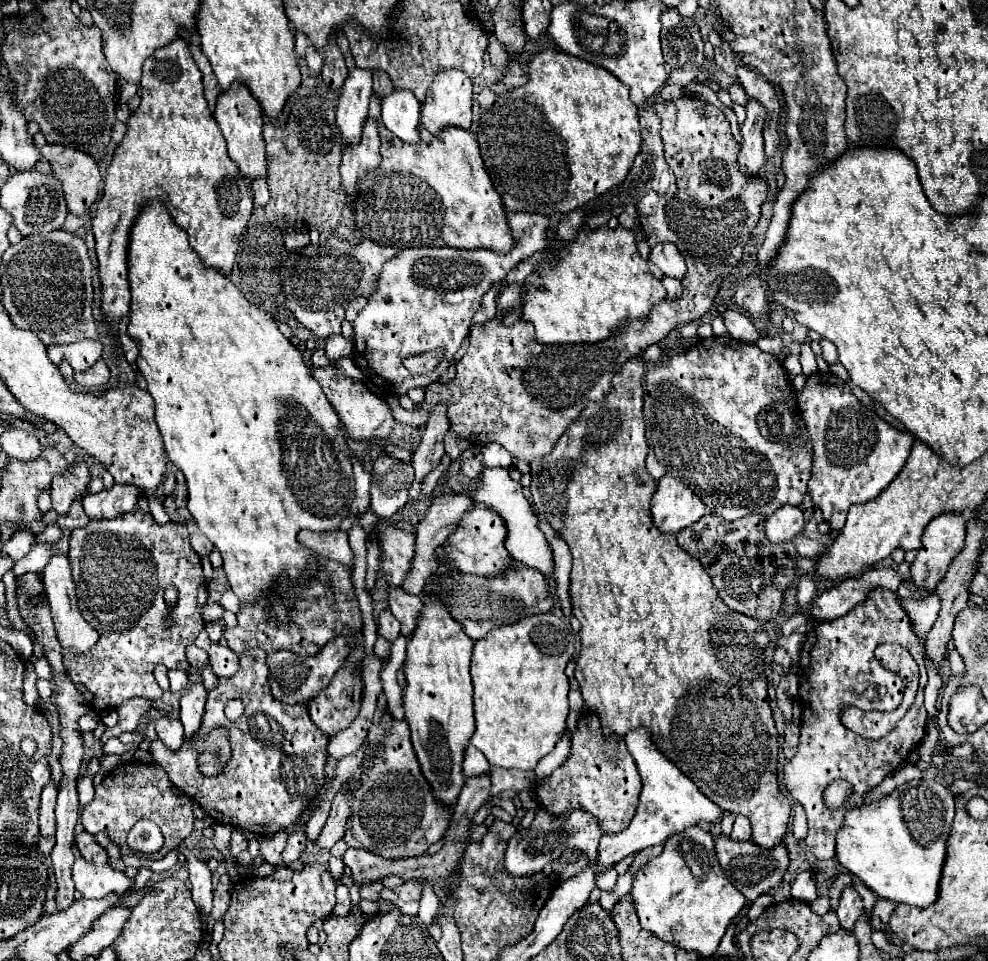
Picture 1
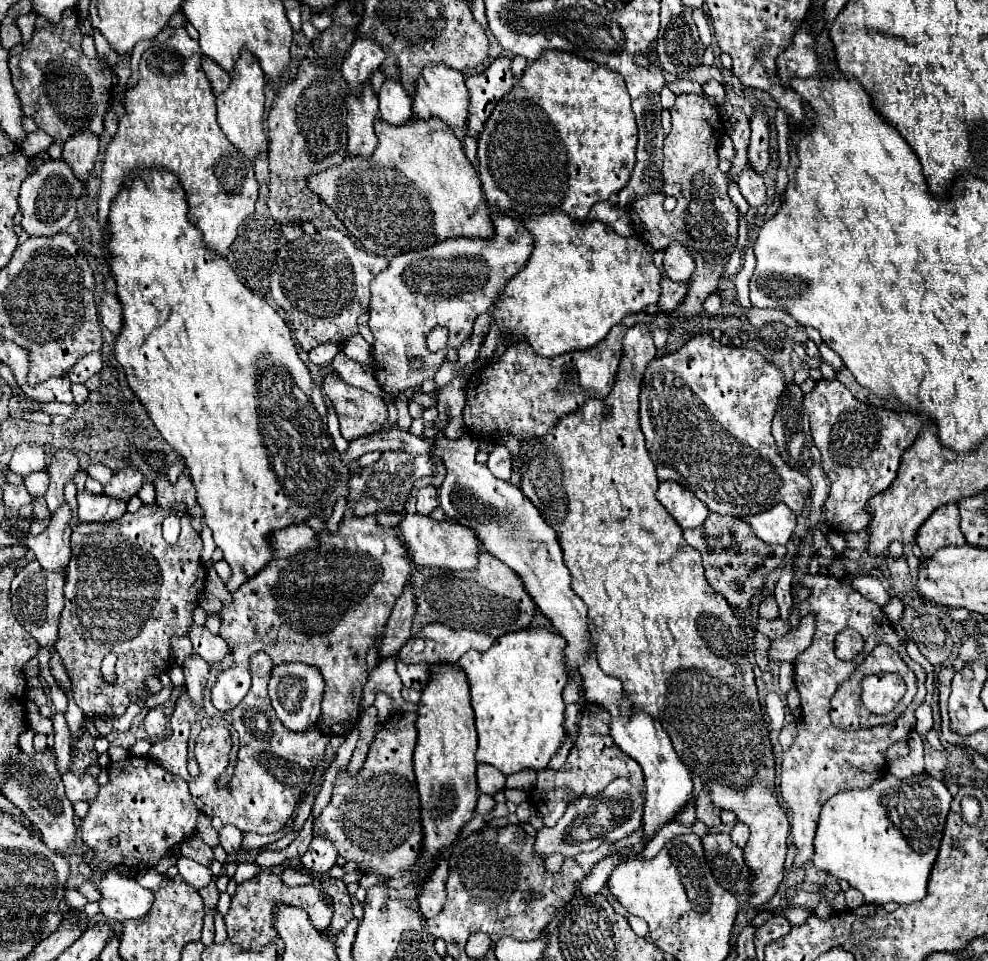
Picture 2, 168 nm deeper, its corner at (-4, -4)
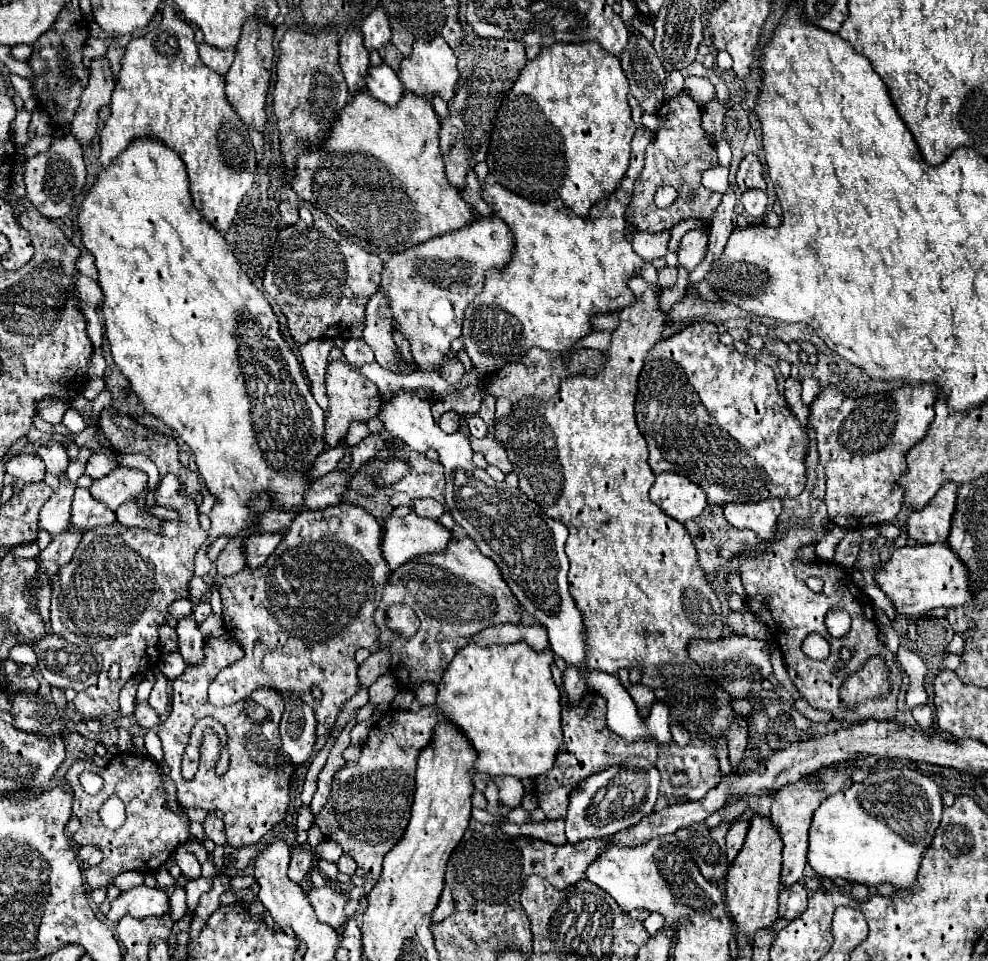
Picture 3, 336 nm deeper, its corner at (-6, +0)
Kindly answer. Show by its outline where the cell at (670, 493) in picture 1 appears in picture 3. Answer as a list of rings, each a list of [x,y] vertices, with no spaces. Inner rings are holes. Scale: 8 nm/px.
[[[658,473],[650,489],[650,501],[680,523],[698,517],[708,505],[704,489],[678,473]]]

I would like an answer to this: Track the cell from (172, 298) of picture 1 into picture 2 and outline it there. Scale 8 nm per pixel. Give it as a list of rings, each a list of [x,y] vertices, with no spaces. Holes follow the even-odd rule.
[[[142,171],[136,179],[126,181],[124,191],[112,201],[110,209],[110,235],[108,251],[110,251],[110,271],[118,285],[118,299],[124,307],[124,329],[120,337],[116,337],[116,359],[126,371],[128,385],[138,395],[138,399],[146,405],[150,419],[154,421],[154,427],[160,431],[164,441],[182,457],[186,463],[186,469],[190,473],[190,479],[196,487],[196,499],[198,505],[204,511],[206,525],[212,529],[216,547],[224,551],[224,561],[232,567],[232,577],[226,583],[226,587],[234,593],[240,585],[244,585],[248,579],[252,579],[260,569],[264,569],[274,559],[274,547],[270,543],[270,533],[284,529],[288,525],[306,523],[312,515],[320,519],[330,519],[334,505],[338,497],[348,497],[348,481],[352,477],[352,471],[340,461],[340,455],[334,449],[332,435],[328,433],[328,421],[326,421],[326,403],[322,397],[320,387],[314,383],[308,367],[298,357],[296,345],[290,337],[290,329],[282,315],[262,295],[254,293],[246,283],[238,279],[234,269],[228,265],[226,259],[218,257],[214,251],[208,251],[206,245],[202,245],[202,233],[188,221],[186,217],[188,205],[184,199],[184,189],[176,175],[168,171]]]

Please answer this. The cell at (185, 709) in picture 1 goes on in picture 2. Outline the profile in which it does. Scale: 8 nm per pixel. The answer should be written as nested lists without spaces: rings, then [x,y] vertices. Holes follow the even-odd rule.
[[[192,655],[190,661],[184,663],[186,691],[196,709],[202,707],[202,693],[204,693],[206,681],[208,681],[208,671],[210,671],[210,665],[200,655]]]

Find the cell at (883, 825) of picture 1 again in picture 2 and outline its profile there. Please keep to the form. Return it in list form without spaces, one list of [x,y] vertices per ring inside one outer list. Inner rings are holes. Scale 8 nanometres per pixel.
[[[926,773],[922,775],[914,775],[914,777],[906,777],[906,779],[898,779],[894,775],[884,775],[882,781],[876,781],[876,785],[872,785],[872,789],[856,789],[856,791],[842,791],[838,795],[834,795],[832,799],[828,799],[822,807],[822,813],[820,813],[820,821],[818,821],[818,831],[816,831],[816,853],[812,855],[812,865],[816,869],[822,869],[822,871],[828,871],[830,875],[834,875],[836,879],[844,879],[848,881],[854,889],[858,889],[864,899],[868,903],[876,903],[876,905],[886,905],[890,901],[894,903],[916,903],[916,901],[922,901],[926,897],[926,891],[928,891],[928,879],[930,879],[930,873],[932,873],[932,867],[934,867],[934,861],[938,857],[938,851],[940,851],[940,843],[942,843],[942,833],[944,833],[944,821],[946,821],[946,815],[950,811],[950,803],[952,803],[952,795],[950,791],[946,789],[946,785]]]

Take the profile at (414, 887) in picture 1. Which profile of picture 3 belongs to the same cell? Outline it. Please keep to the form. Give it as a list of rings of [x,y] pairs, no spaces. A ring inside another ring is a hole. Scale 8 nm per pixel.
[[[444,887],[442,897],[440,897],[440,901],[438,901],[438,907],[436,907],[434,913],[432,913],[432,921],[434,921],[434,923],[440,923],[440,921],[444,921],[452,911],[454,911],[454,901],[452,901],[450,889]]]

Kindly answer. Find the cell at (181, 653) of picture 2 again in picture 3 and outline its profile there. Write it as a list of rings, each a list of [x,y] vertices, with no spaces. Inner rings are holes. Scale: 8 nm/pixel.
[[[168,623],[160,625],[160,631],[158,631],[158,641],[160,641],[160,647],[164,653],[170,653],[170,651],[176,651],[178,645],[176,645],[176,633],[172,627],[168,627]]]

